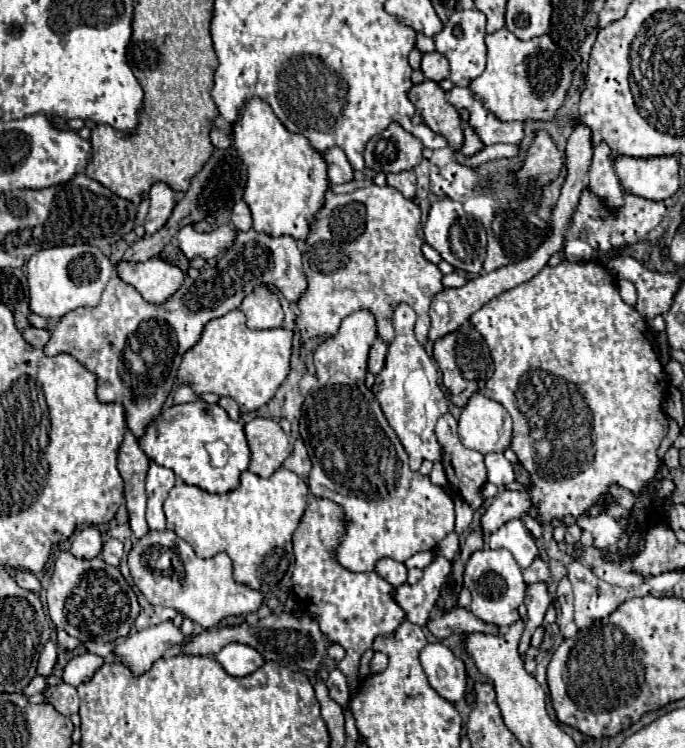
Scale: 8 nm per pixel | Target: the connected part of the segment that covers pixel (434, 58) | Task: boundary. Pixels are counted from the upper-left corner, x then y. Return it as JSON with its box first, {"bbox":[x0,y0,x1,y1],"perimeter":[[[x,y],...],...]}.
{"bbox":[422,53,450,83],"perimeter":[[[426,53],[424,57],[422,57],[422,73],[424,73],[424,77],[426,79],[430,79],[430,81],[436,81],[436,83],[440,83],[442,79],[448,79],[450,77],[450,65],[448,65],[448,61],[446,61],[446,57],[444,55],[440,55],[440,53]]]}

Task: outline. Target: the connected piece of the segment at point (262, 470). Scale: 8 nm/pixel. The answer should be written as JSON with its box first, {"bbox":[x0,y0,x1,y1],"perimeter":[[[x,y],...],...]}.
{"bbox":[244,419,292,477],"perimeter":[[[254,419],[244,427],[252,451],[250,471],[260,477],[270,477],[284,459],[292,453],[292,441],[274,419]]]}

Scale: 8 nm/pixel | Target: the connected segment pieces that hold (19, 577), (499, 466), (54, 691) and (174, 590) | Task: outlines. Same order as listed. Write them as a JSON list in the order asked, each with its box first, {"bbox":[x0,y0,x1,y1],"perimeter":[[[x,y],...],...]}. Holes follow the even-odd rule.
[{"bbox":[16,571,40,593],"perimeter":[[[16,571],[16,583],[22,589],[26,589],[26,591],[32,591],[32,593],[38,593],[40,591],[40,581],[30,571]]]},{"bbox":[486,453,516,487],"perimeter":[[[502,453],[486,455],[486,469],[488,469],[488,481],[498,487],[516,481],[514,465]]]},{"bbox":[46,683,80,715],"perimeter":[[[62,683],[62,689],[60,687],[48,687],[46,693],[48,693],[48,701],[54,705],[54,709],[58,713],[62,713],[62,715],[78,713],[80,699],[78,699],[76,687]]]},{"bbox":[128,529,264,629],"perimeter":[[[168,529],[166,531],[148,531],[142,539],[134,541],[134,547],[128,553],[128,567],[130,567],[134,585],[140,587],[140,593],[148,599],[150,605],[172,607],[178,613],[190,617],[202,629],[212,629],[222,619],[232,617],[232,615],[254,613],[260,609],[262,599],[264,599],[262,593],[256,593],[254,589],[248,589],[246,585],[238,585],[236,581],[232,581],[232,561],[226,553],[218,553],[212,559],[200,559],[200,557],[196,557],[194,549],[188,543],[184,543],[180,537],[176,537],[176,533],[172,533]],[[152,545],[162,545],[162,547],[174,549],[178,559],[182,561],[182,573],[160,575],[158,571],[152,571],[144,561],[144,553]]]}]

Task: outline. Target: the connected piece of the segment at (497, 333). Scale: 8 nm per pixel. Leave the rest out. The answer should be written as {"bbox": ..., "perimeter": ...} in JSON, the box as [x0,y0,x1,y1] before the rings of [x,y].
{"bbox":[470,261,668,537],"perimeter":[[[562,261],[556,267],[546,265],[536,277],[532,277],[532,281],[524,281],[524,283],[516,285],[514,289],[508,289],[502,295],[490,299],[486,305],[482,305],[470,317],[470,321],[480,331],[480,335],[486,339],[486,345],[488,345],[490,355],[494,359],[494,375],[492,375],[492,379],[488,379],[482,395],[500,403],[510,413],[510,417],[514,421],[512,451],[518,455],[522,467],[532,477],[532,487],[528,487],[528,491],[522,491],[522,493],[502,491],[492,499],[490,507],[486,509],[486,513],[480,519],[480,527],[482,527],[484,537],[492,535],[508,521],[520,519],[524,513],[530,511],[530,507],[538,507],[538,521],[540,523],[550,523],[552,519],[562,519],[566,515],[582,517],[586,513],[586,509],[608,491],[608,487],[612,483],[618,483],[636,495],[640,495],[652,483],[652,479],[658,471],[658,447],[668,431],[668,419],[662,411],[662,401],[664,401],[664,395],[668,389],[668,377],[666,377],[666,373],[652,349],[646,321],[640,317],[640,313],[634,307],[630,307],[622,301],[614,275],[610,275],[602,265],[590,263],[590,261],[584,261],[584,263]]]}

